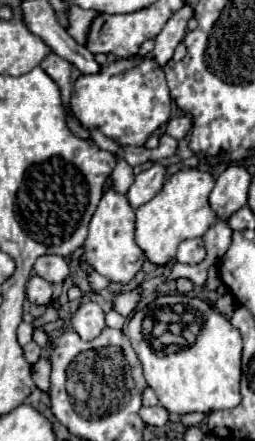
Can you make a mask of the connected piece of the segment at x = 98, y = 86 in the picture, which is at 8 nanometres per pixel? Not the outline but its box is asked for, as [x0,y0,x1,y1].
[70,56,170,146]

